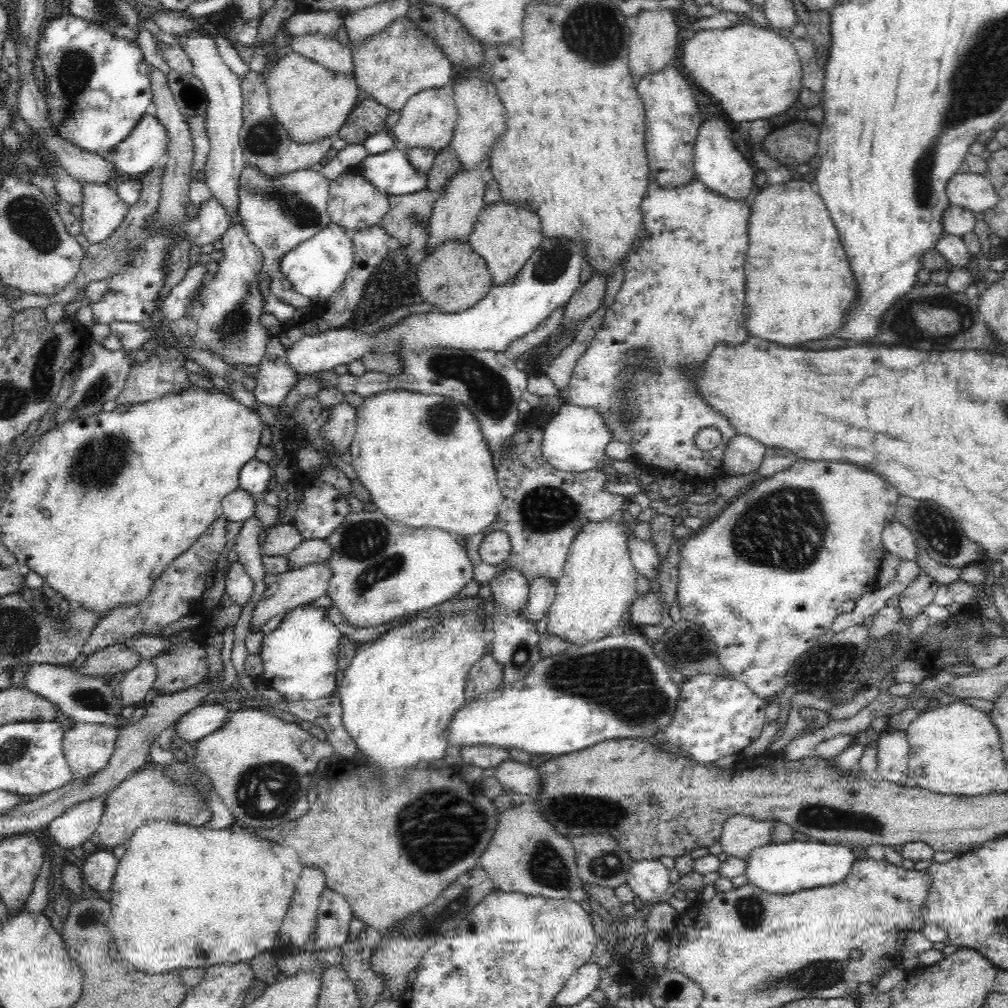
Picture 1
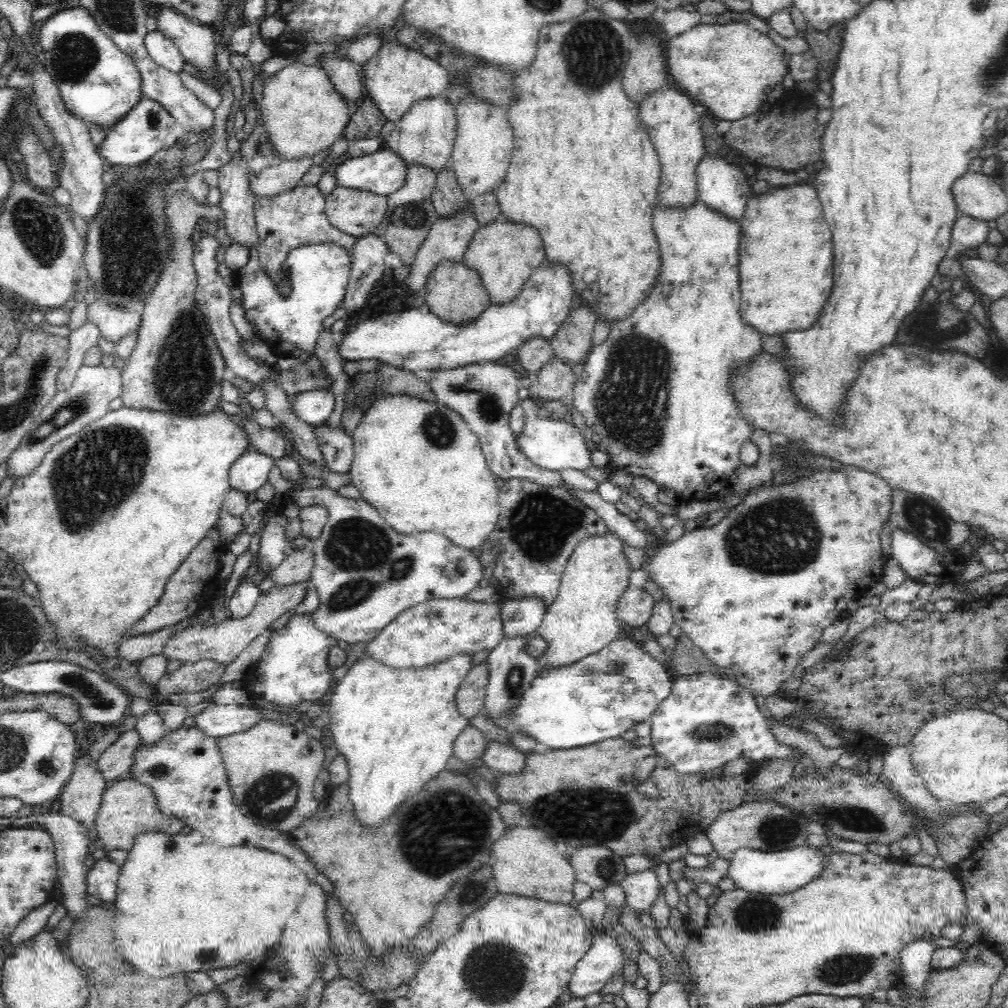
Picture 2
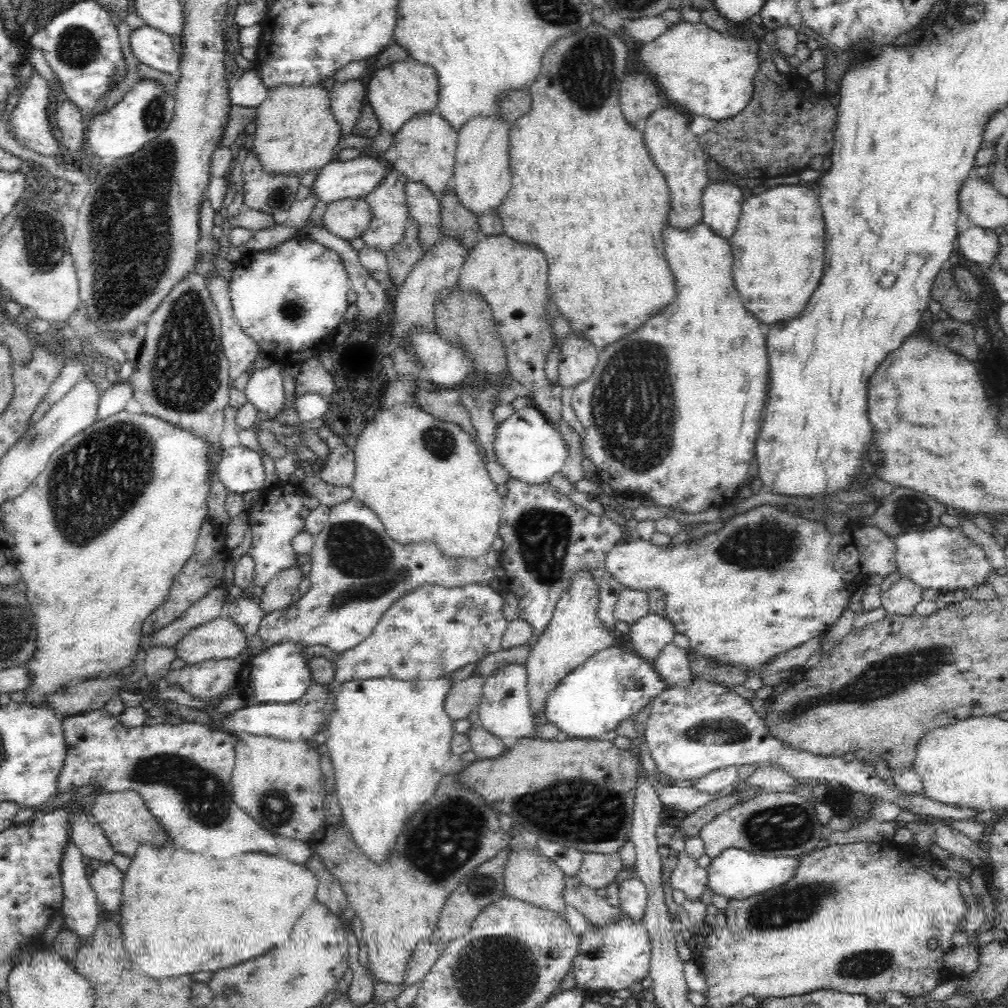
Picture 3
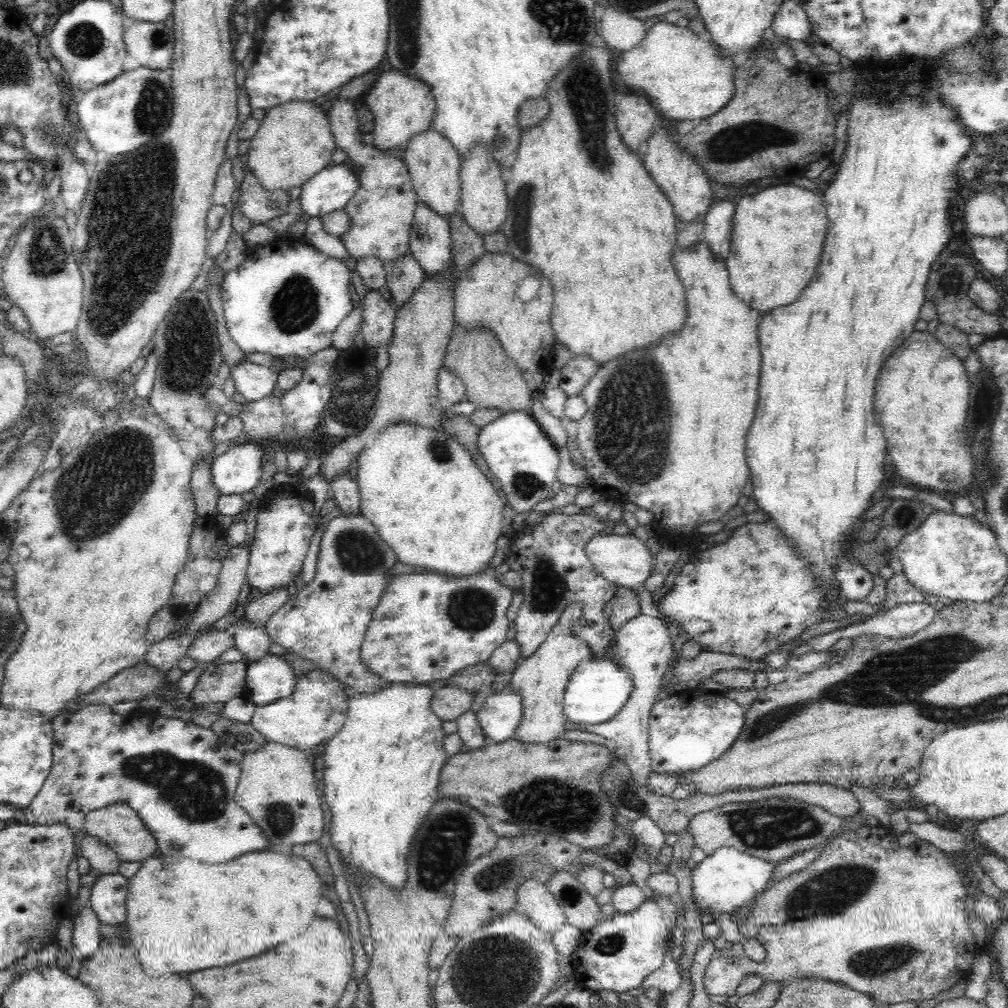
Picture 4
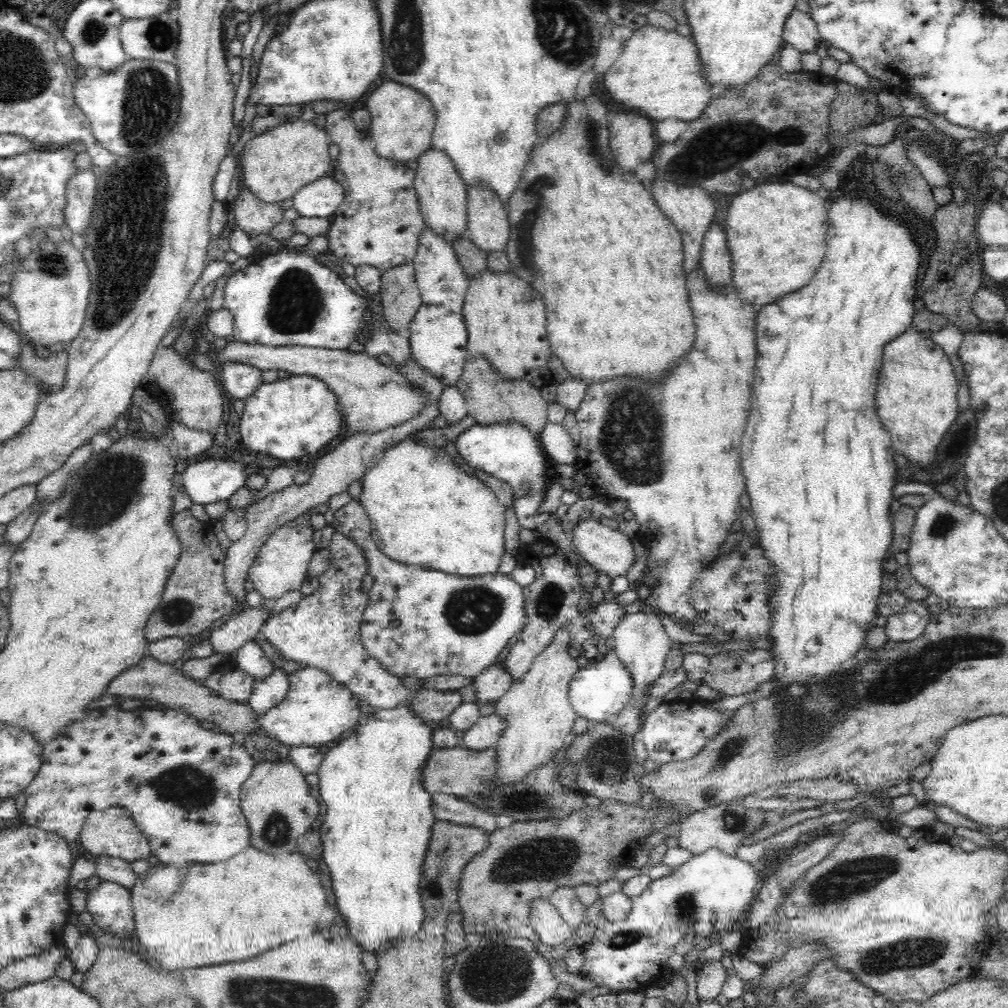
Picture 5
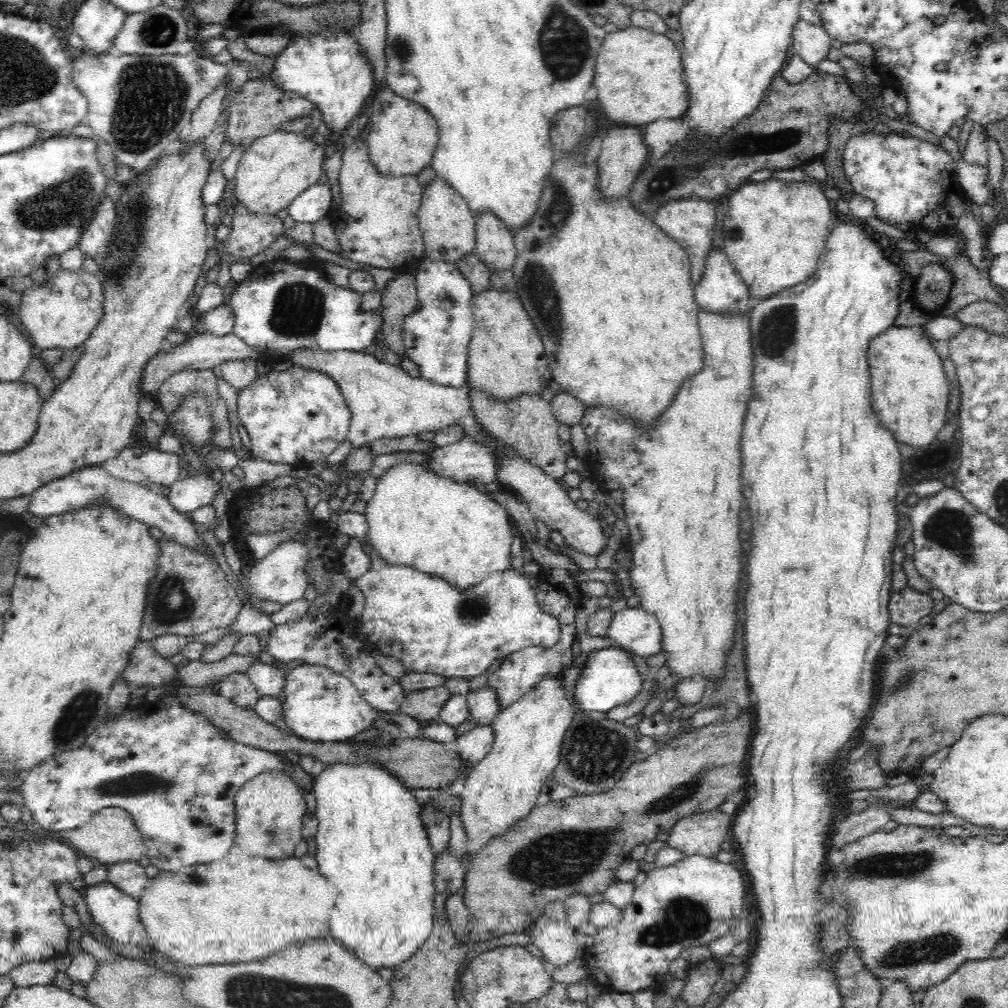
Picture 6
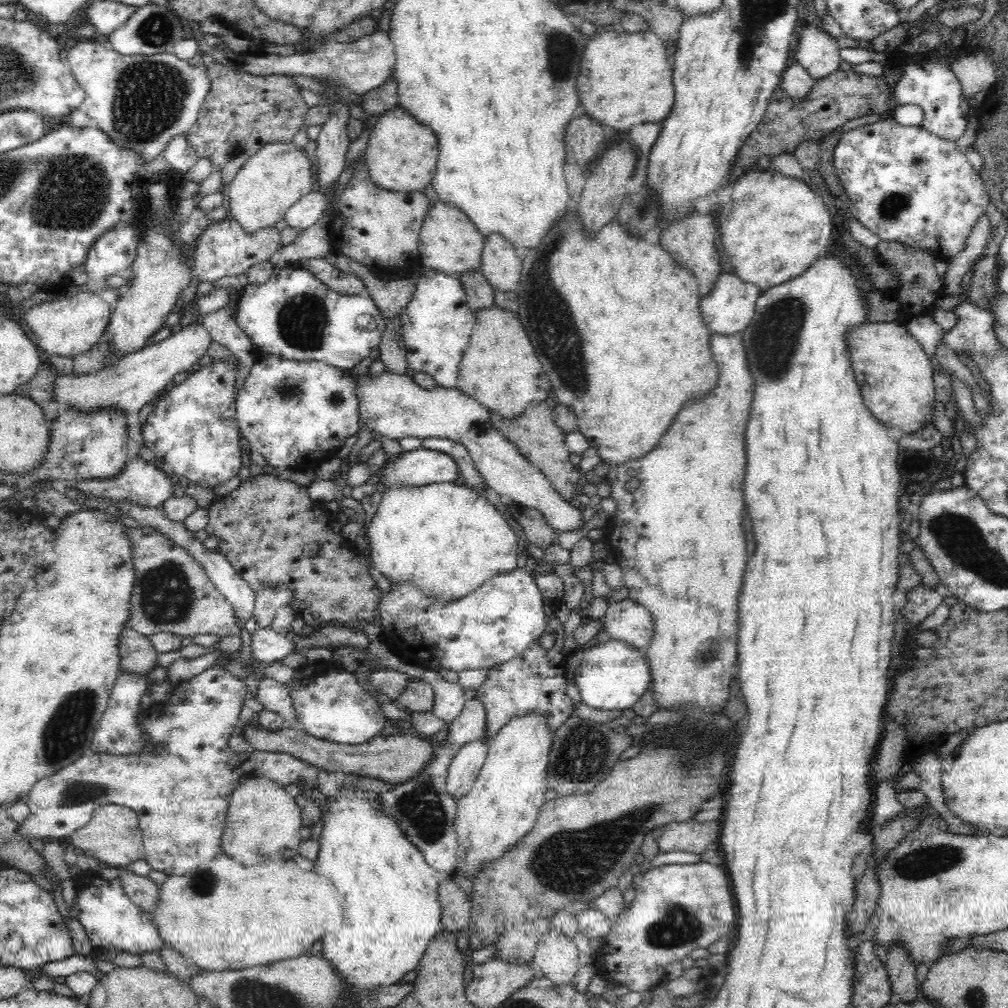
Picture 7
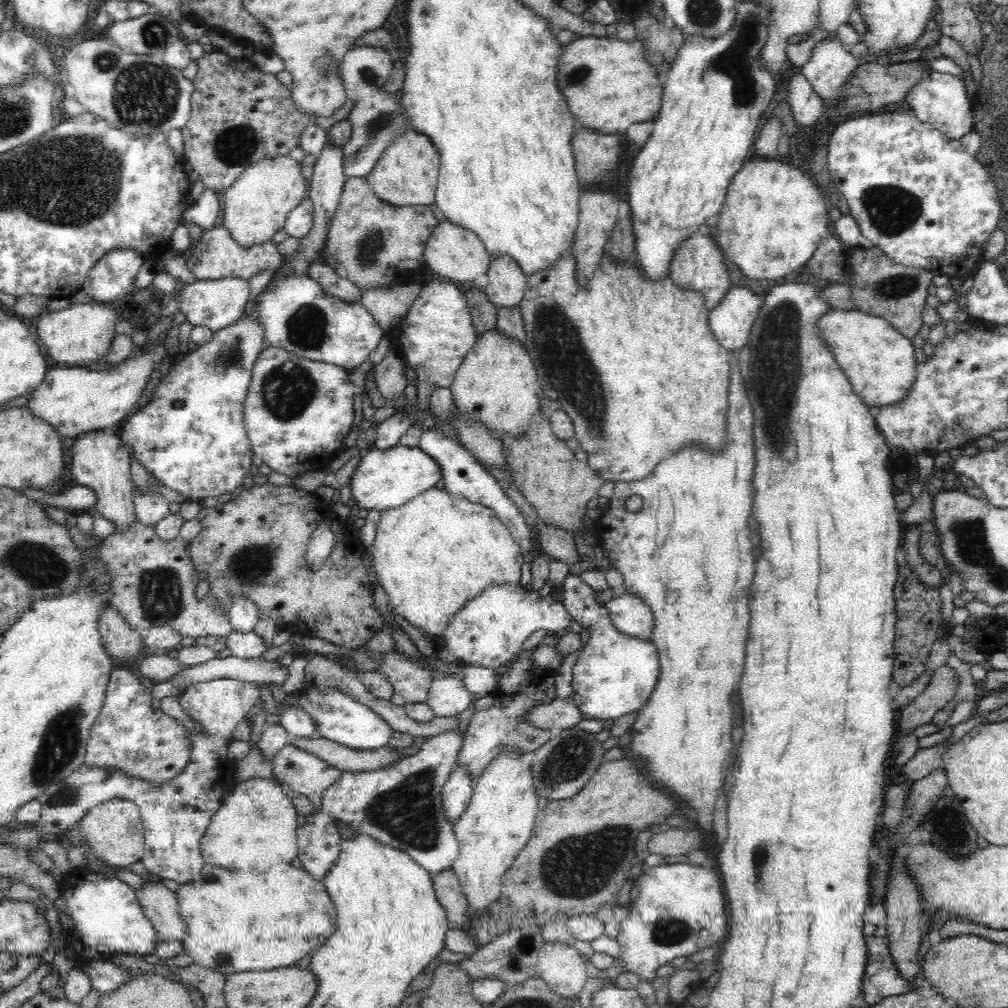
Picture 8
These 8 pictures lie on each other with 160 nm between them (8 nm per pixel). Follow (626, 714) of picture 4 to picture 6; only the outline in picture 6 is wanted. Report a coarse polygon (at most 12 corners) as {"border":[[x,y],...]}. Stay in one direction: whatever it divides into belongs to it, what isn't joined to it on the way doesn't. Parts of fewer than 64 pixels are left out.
{"border":[[639,606],[612,614],[607,636],[638,656],[660,652],[660,623]]}

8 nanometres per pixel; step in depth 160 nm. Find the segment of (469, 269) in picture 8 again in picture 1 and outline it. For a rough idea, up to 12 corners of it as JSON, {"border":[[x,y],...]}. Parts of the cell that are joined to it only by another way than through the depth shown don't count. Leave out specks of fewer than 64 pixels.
{"border":[[453,85],[413,94],[391,128],[398,147],[448,148]]}

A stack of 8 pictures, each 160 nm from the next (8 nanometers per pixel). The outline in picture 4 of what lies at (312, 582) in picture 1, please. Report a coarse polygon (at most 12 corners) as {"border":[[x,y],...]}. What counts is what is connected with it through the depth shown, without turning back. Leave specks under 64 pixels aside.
{"border":[[230,631],[194,637],[187,655],[209,664],[232,646]]}

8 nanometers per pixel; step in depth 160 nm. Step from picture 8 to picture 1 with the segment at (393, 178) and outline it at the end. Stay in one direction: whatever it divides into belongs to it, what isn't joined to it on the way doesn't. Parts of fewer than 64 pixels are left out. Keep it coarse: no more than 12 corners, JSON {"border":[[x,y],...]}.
{"border":[[406,16],[352,50],[362,94],[400,112],[451,83],[447,56]]}

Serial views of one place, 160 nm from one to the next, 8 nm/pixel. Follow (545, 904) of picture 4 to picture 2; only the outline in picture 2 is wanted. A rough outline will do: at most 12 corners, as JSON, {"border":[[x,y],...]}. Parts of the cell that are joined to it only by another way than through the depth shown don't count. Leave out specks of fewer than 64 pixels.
{"border":[[539,828],[491,848],[499,893],[569,904],[575,871]]}

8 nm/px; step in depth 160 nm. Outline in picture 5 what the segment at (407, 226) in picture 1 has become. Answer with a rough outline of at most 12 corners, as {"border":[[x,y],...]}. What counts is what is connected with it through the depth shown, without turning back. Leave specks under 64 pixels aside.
{"border":[[413,263],[381,276],[384,322],[399,333],[422,299]]}

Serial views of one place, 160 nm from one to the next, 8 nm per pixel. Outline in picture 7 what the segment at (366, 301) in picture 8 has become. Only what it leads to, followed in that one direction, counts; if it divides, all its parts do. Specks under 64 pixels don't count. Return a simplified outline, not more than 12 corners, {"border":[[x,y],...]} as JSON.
{"border":[[342,253],[325,259],[364,282],[384,320],[400,316],[416,278],[380,279]]}

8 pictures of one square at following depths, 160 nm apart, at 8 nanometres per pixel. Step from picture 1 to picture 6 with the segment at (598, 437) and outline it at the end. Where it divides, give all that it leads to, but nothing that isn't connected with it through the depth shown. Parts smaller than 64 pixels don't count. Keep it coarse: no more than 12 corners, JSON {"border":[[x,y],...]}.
{"border":[[464,437],[424,454],[429,471],[494,488],[497,452]]}

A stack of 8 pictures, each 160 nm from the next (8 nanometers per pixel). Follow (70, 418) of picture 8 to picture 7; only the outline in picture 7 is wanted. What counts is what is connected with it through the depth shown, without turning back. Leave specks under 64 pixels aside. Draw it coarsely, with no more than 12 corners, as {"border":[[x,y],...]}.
{"border":[[200,324],[124,354],[96,376],[54,376],[53,400],[119,408],[128,422],[212,342]]}

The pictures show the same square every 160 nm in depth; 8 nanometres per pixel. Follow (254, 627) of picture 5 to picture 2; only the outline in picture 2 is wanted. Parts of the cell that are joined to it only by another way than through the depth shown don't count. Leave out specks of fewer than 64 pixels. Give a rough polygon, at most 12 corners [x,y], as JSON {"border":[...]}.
{"border":[[293,551],[269,577],[274,587],[306,583],[312,551]]}

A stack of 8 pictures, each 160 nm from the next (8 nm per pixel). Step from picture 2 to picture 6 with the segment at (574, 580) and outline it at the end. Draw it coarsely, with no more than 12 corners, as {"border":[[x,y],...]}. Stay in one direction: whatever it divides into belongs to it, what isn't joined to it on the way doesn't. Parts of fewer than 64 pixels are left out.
{"border":[[562,673],[504,707],[459,795],[469,840],[506,834],[552,783]]}

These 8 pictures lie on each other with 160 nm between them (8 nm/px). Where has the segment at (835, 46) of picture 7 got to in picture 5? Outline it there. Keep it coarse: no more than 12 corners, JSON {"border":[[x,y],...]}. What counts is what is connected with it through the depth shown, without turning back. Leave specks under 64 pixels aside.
{"border":[[794,9],[783,42],[802,56],[816,53],[822,38],[809,13]]}

